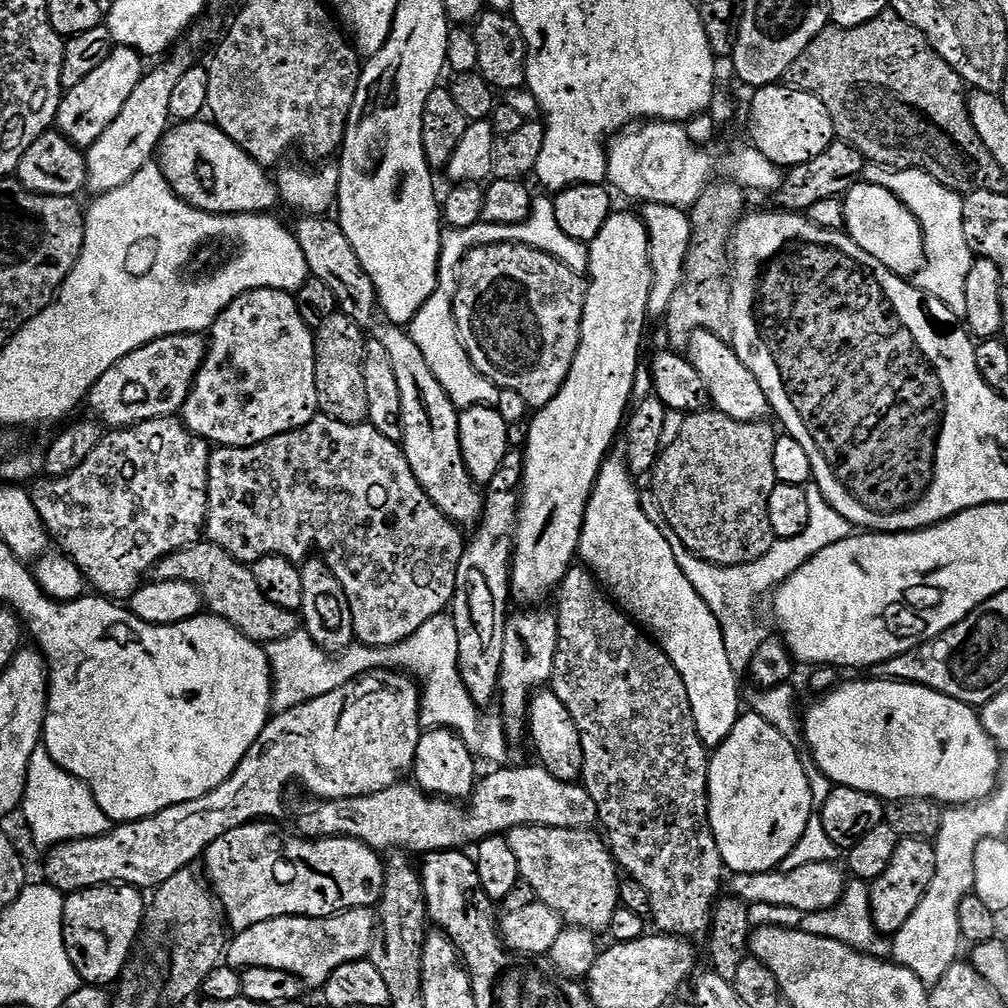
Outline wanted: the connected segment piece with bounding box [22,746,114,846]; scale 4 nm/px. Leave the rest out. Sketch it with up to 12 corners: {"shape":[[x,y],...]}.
{"shape":[[45,748],[24,820],[43,846],[112,831],[94,794]]}

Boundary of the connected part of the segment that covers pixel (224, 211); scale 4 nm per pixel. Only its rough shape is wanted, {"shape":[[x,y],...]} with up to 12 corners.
{"shape":[[204,118],[169,127],[158,163],[203,212],[271,213],[265,165]]}

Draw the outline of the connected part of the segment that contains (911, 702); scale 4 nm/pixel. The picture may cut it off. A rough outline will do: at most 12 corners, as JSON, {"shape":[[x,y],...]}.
{"shape":[[871,678],[802,720],[816,767],[887,802],[975,805],[1001,749],[981,713]]}

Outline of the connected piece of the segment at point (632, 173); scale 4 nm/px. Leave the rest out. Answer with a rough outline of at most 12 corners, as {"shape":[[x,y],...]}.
{"shape":[[684,124],[611,137],[607,183],[644,206],[691,209],[711,154]]}

